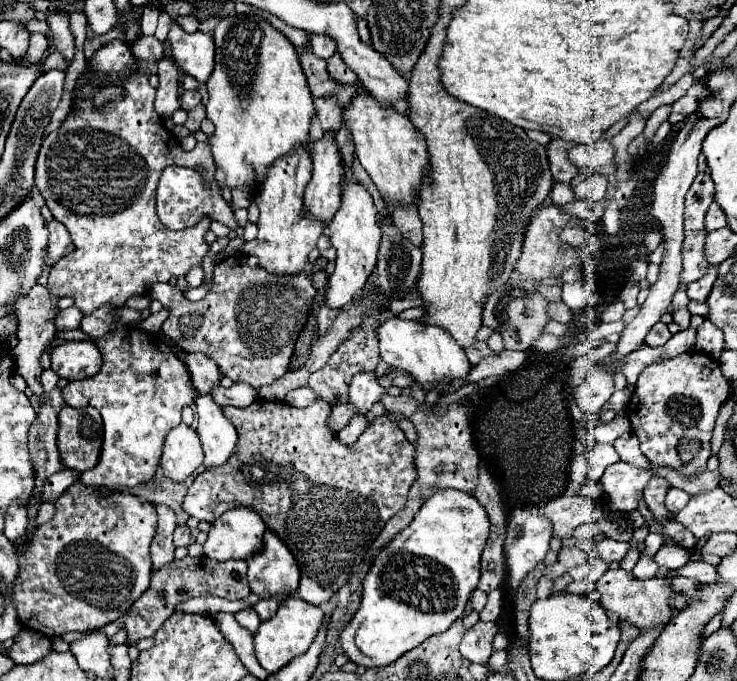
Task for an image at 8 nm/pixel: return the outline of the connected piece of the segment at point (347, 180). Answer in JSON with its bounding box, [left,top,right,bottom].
[327,164,381,308]

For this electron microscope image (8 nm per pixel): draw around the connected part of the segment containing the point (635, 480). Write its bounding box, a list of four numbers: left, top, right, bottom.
[601,460,651,514]

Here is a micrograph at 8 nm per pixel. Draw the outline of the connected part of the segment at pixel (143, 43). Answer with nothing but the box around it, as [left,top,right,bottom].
[133,36,163,62]

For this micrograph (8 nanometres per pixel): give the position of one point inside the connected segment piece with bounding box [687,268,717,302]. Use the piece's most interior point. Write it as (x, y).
(699, 291)

